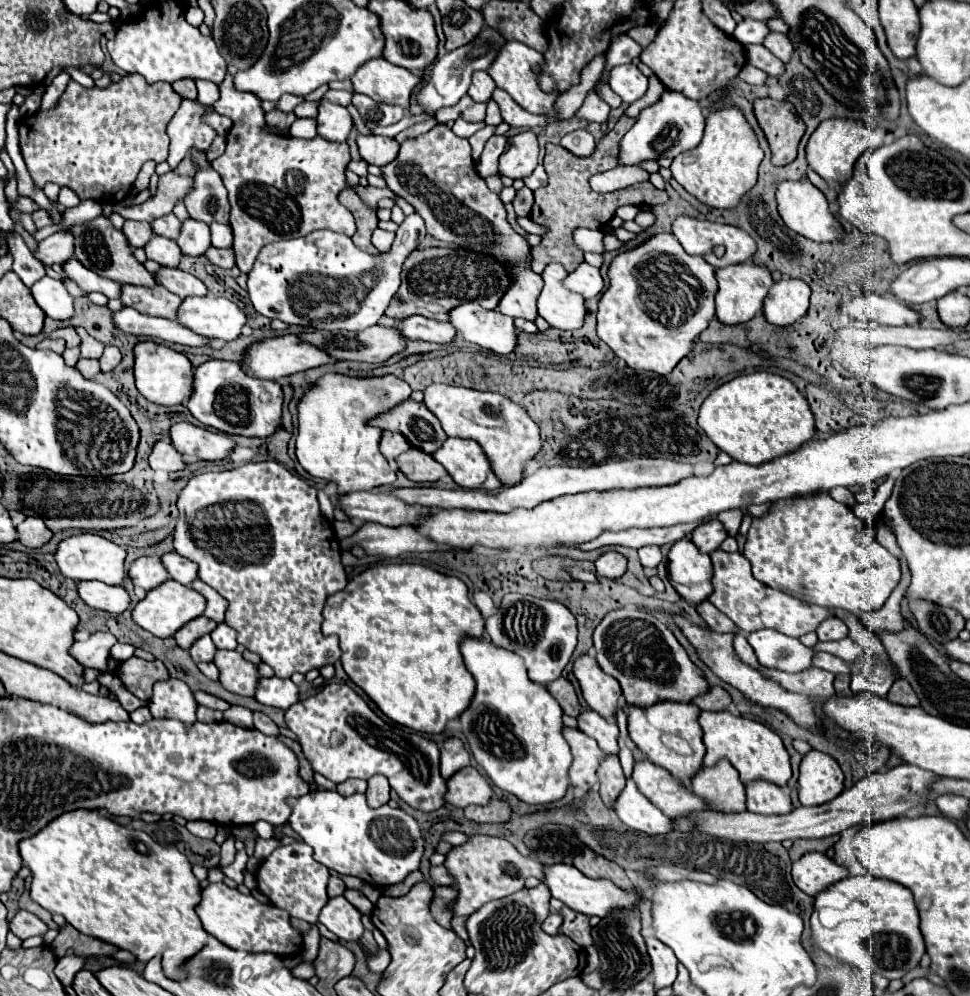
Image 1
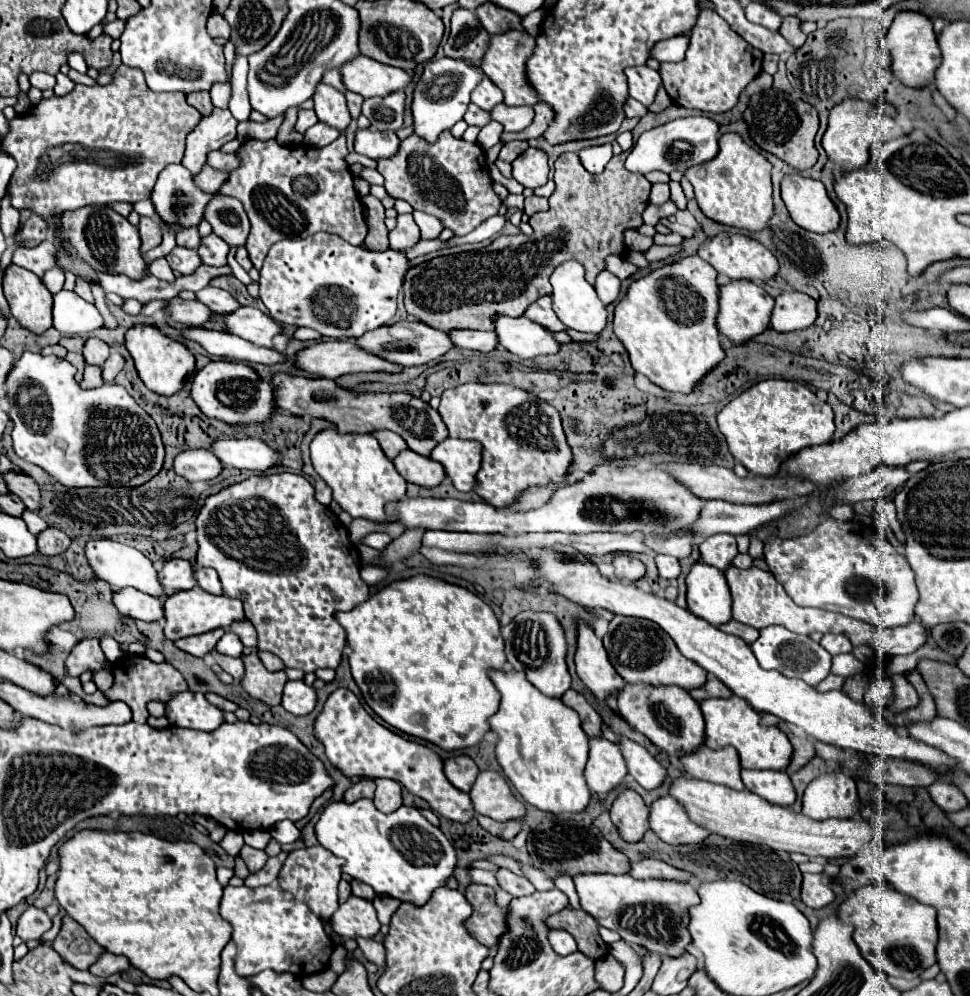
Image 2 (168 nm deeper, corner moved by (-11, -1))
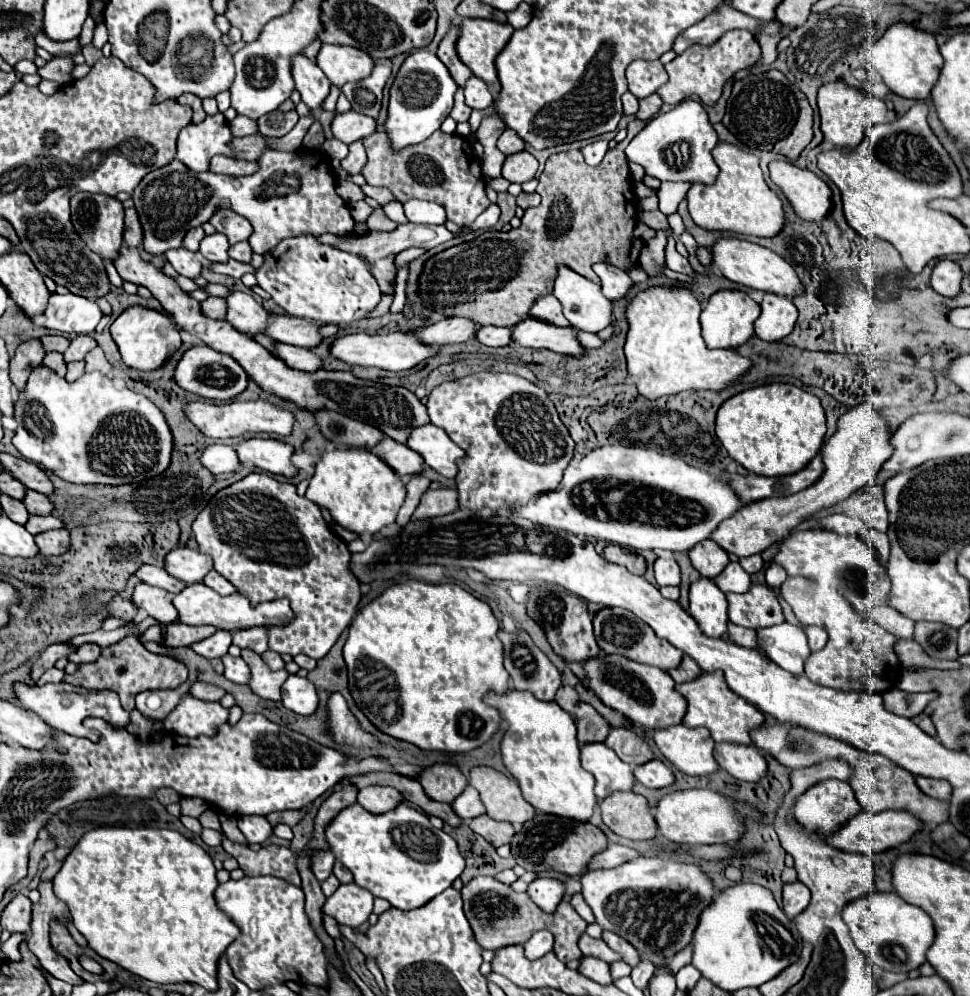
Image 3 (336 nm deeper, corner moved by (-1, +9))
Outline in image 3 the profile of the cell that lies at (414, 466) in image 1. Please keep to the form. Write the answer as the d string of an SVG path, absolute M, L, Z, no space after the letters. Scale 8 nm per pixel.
M383 437L373 449L377 457L381 457L397 475L419 475L423 467L423 457L411 451L407 445L393 441L391 437Z

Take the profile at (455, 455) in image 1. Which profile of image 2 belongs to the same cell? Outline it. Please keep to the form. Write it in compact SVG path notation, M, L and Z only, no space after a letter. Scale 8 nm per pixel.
M447 437L433 449L431 459L445 467L447 477L459 491L473 491L477 483L477 471L481 467L481 453L483 447L479 447L475 441Z

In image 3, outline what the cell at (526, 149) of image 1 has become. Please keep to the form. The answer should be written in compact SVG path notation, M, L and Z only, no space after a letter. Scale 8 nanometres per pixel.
M521 151L505 159L501 177L507 179L509 183L525 183L535 177L535 171L537 171L537 159L531 153Z

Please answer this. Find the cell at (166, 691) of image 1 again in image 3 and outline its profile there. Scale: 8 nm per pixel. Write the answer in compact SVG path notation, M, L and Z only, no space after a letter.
M185 695L181 703L167 715L165 731L183 735L183 737L199 737L199 735L217 735L221 723L227 723L229 709L221 707L221 703L209 703Z

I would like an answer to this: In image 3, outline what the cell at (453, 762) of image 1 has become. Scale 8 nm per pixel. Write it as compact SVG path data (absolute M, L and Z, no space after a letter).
M433 765L421 773L419 783L429 799L451 803L467 787L467 777L455 765Z

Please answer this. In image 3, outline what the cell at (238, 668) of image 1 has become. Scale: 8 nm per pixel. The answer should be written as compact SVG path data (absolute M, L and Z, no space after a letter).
M249 649L241 651L241 659L251 669L251 683L249 683L251 691L269 701L281 701L281 685L287 681L289 673L285 669L271 671L267 663Z

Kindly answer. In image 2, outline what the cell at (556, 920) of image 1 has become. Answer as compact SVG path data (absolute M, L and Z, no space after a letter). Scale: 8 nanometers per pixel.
M551 929L549 931L549 941L551 941L553 949L559 955L569 955L569 953L577 951L577 943L575 943L573 935L567 933L567 931L563 931L563 929Z

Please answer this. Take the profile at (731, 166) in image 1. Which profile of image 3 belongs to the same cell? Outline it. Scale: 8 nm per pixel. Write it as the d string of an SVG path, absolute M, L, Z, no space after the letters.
M719 143L713 149L713 157L719 165L719 177L713 185L693 185L687 193L689 213L701 229L707 231L729 231L753 237L775 237L785 227L783 201L763 179L759 157L743 153L739 147Z

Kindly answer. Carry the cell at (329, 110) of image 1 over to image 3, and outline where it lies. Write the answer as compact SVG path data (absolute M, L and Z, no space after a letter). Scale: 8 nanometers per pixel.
M297 53L291 61L291 75L295 81L295 89L301 93L301 101L311 109L319 109L323 99L329 95L329 79L317 67L315 61L307 59L303 53Z

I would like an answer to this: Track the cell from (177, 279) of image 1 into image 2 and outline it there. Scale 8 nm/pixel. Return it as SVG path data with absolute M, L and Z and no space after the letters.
M211 285L199 289L195 295L197 295L197 301L205 303L211 311L217 311L217 313L231 313L239 307L239 303L227 291L211 287Z

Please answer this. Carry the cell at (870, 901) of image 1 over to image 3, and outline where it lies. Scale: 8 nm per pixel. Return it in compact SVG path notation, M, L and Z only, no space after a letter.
M873 891L869 897L857 899L847 905L841 915L851 931L855 947L869 963L885 971L907 973L921 967L925 963L925 953L935 939L931 917L923 909L905 903L897 893Z

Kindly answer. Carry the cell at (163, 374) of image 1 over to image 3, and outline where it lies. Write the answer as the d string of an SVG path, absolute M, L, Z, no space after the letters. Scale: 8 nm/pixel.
M133 305L133 307L125 309L113 321L111 335L113 335L113 339L121 351L125 365L139 369L139 371L159 369L165 363L165 359L181 347L181 335L179 335L177 325L171 321L171 317L167 317L161 311L141 307L141 305Z

